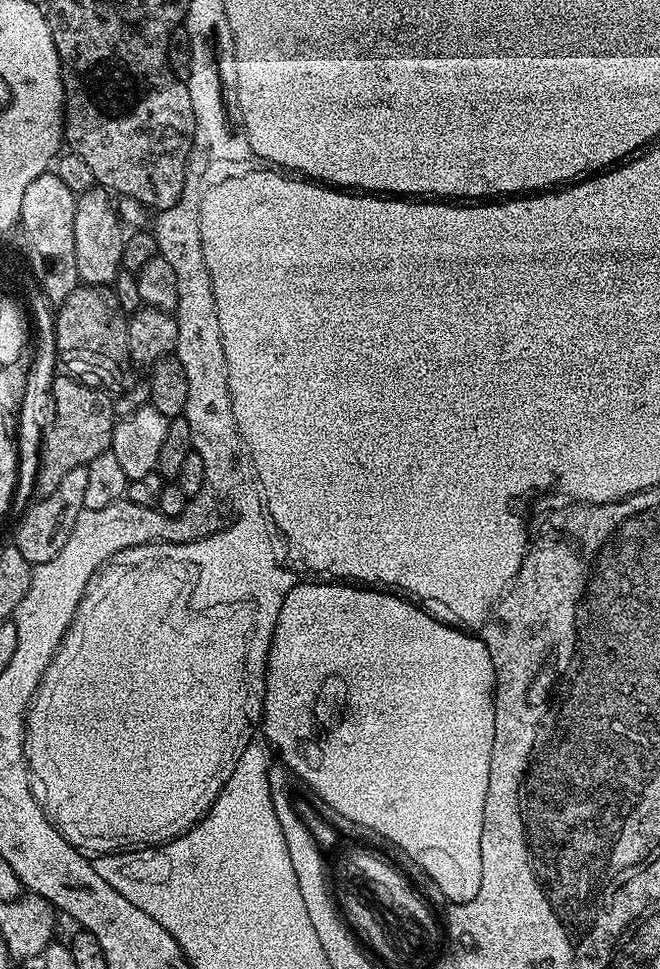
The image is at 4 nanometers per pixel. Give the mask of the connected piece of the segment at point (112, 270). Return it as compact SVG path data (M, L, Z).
M93 186L79 193L74 210L74 262L78 262L78 274L84 284L108 286L122 269L121 264L125 229L117 205L107 188Z

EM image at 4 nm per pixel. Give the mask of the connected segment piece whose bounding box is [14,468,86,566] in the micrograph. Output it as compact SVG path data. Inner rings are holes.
M86 468L70 470L65 474L62 483L54 489L49 496L41 496L35 502L28 505L23 515L15 521L16 537L14 543L16 549L26 558L30 565L38 565L42 562L50 562L62 546L66 546L66 538L74 530L74 522L78 522L78 514L85 508L86 498Z

